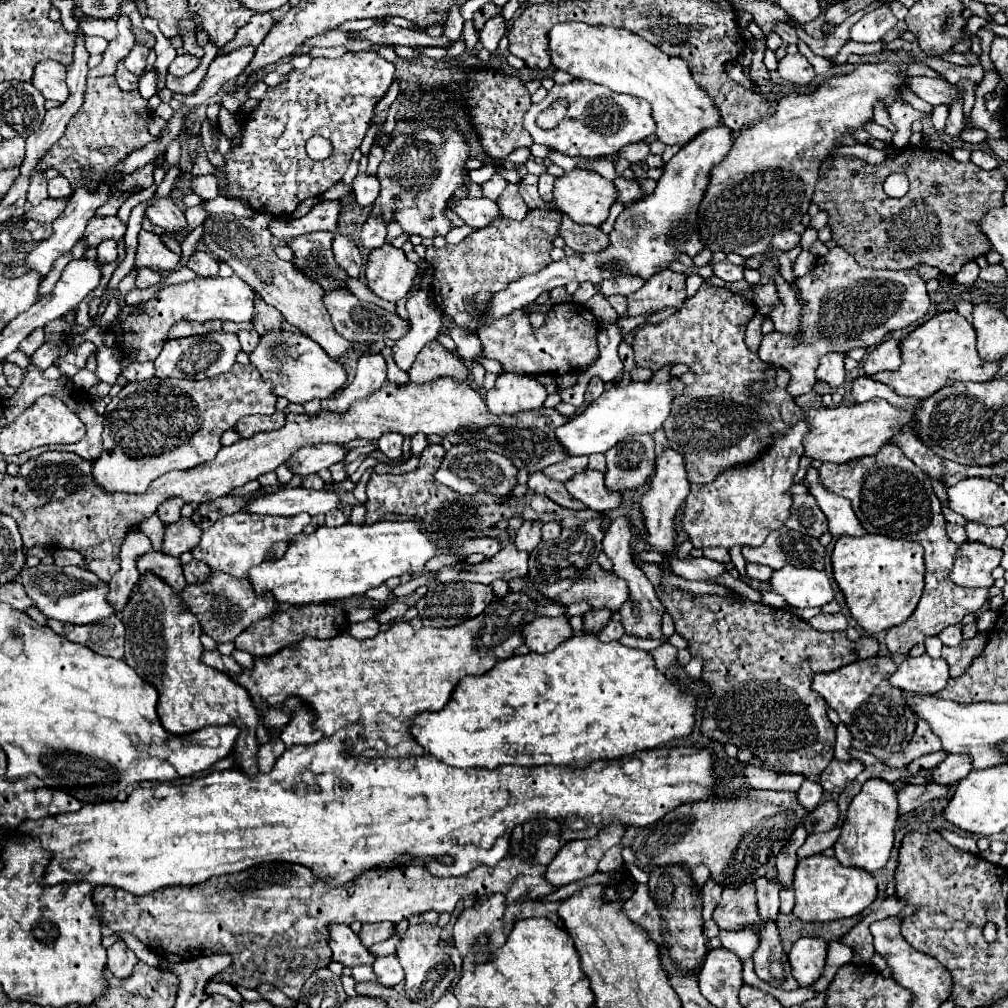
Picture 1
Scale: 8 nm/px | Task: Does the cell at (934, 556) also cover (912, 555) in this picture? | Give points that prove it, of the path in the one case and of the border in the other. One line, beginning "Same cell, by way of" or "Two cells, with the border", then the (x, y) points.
Two cells, with the border (866, 533), (915, 541), (924, 550), (925, 585), (917, 609), (903, 624), (893, 626), (887, 631)

